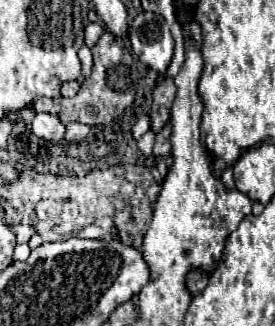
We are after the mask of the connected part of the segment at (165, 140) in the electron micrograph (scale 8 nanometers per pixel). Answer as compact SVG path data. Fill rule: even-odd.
M167 122L163 126L163 130L157 134L157 140L155 140L155 146L153 146L153 156L161 158L161 156L167 156L171 152L171 122Z

